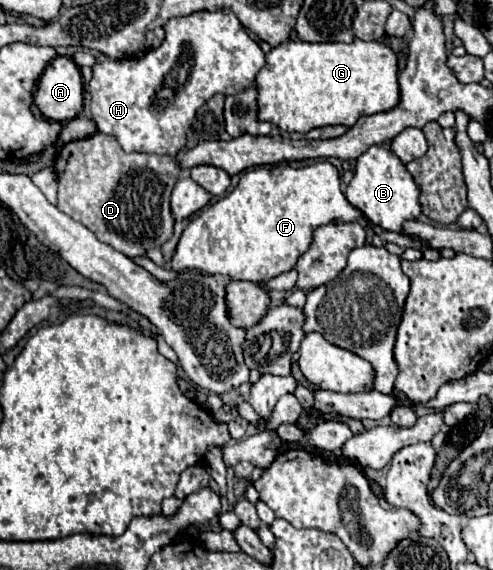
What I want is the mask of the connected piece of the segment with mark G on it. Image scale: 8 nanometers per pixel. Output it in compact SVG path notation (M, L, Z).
M354 40L352 44L310 44L310 42L284 42L266 54L266 64L256 76L260 120L280 126L288 132L306 134L312 128L322 128L330 124L342 124L346 128L354 126L360 116L370 116L378 112L388 112L400 102L398 86L398 56L382 42Z

